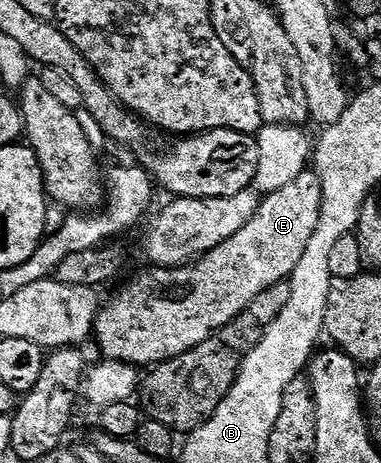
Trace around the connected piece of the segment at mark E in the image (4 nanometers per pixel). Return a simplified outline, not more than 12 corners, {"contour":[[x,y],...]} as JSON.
{"contour":[[316,169],[231,240],[153,268],[98,313],[111,362],[203,344],[293,275],[319,225]]}

